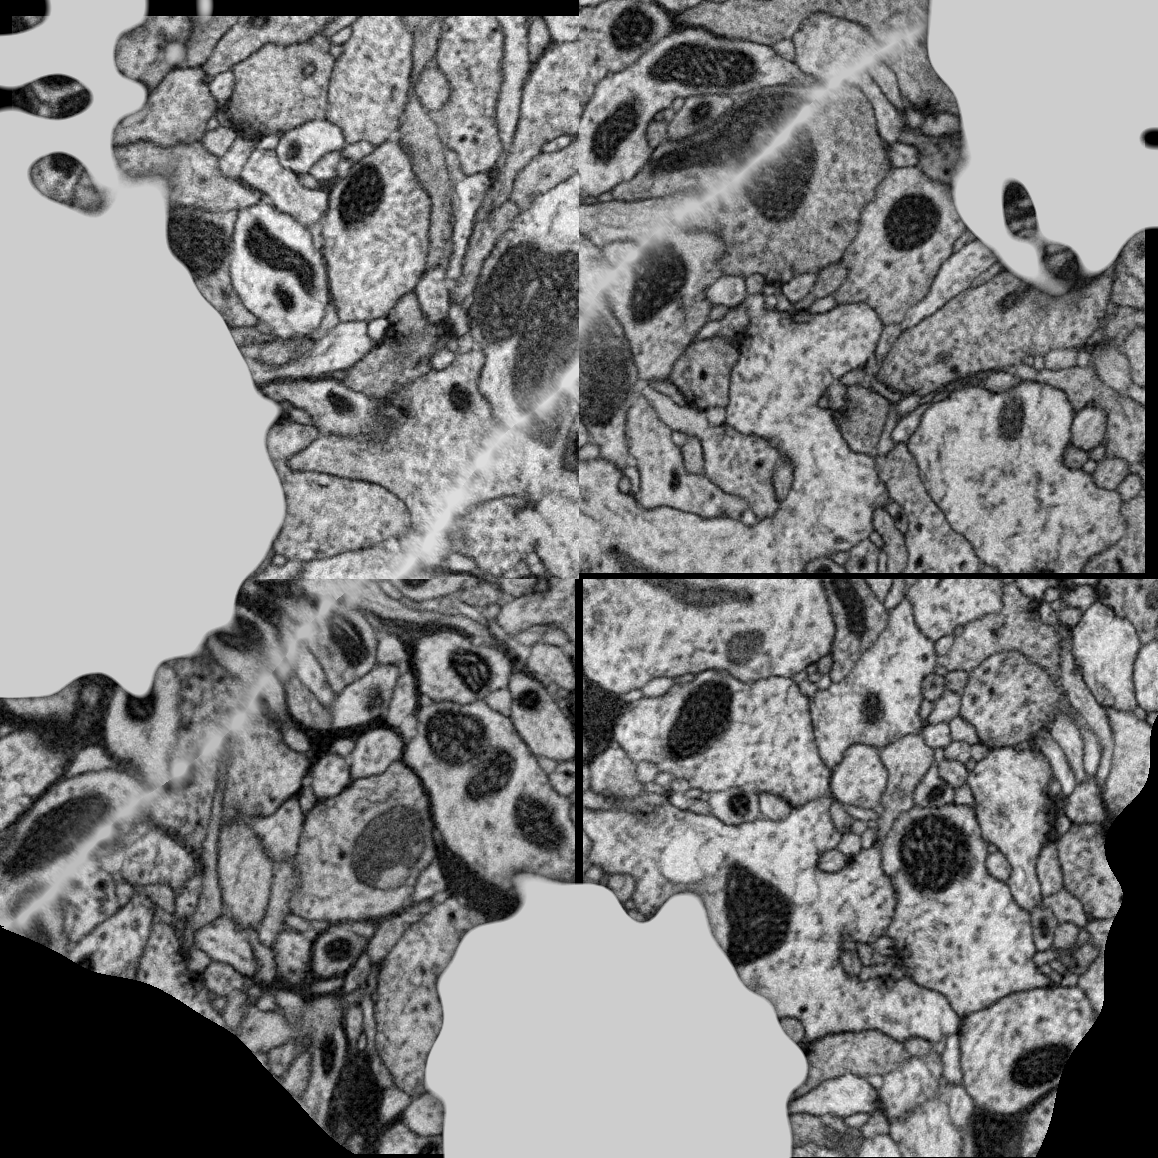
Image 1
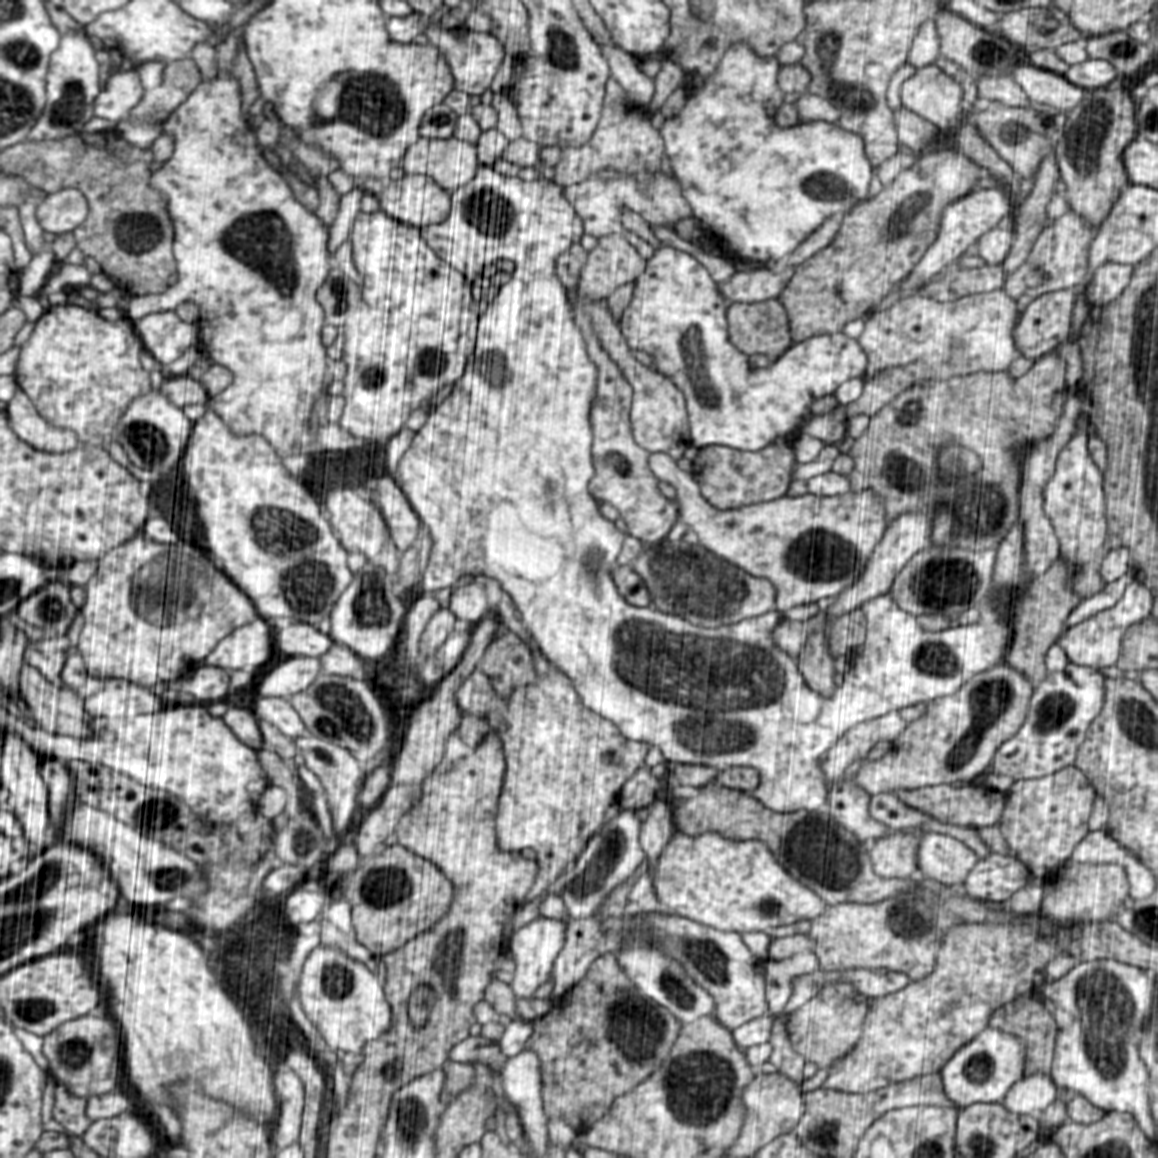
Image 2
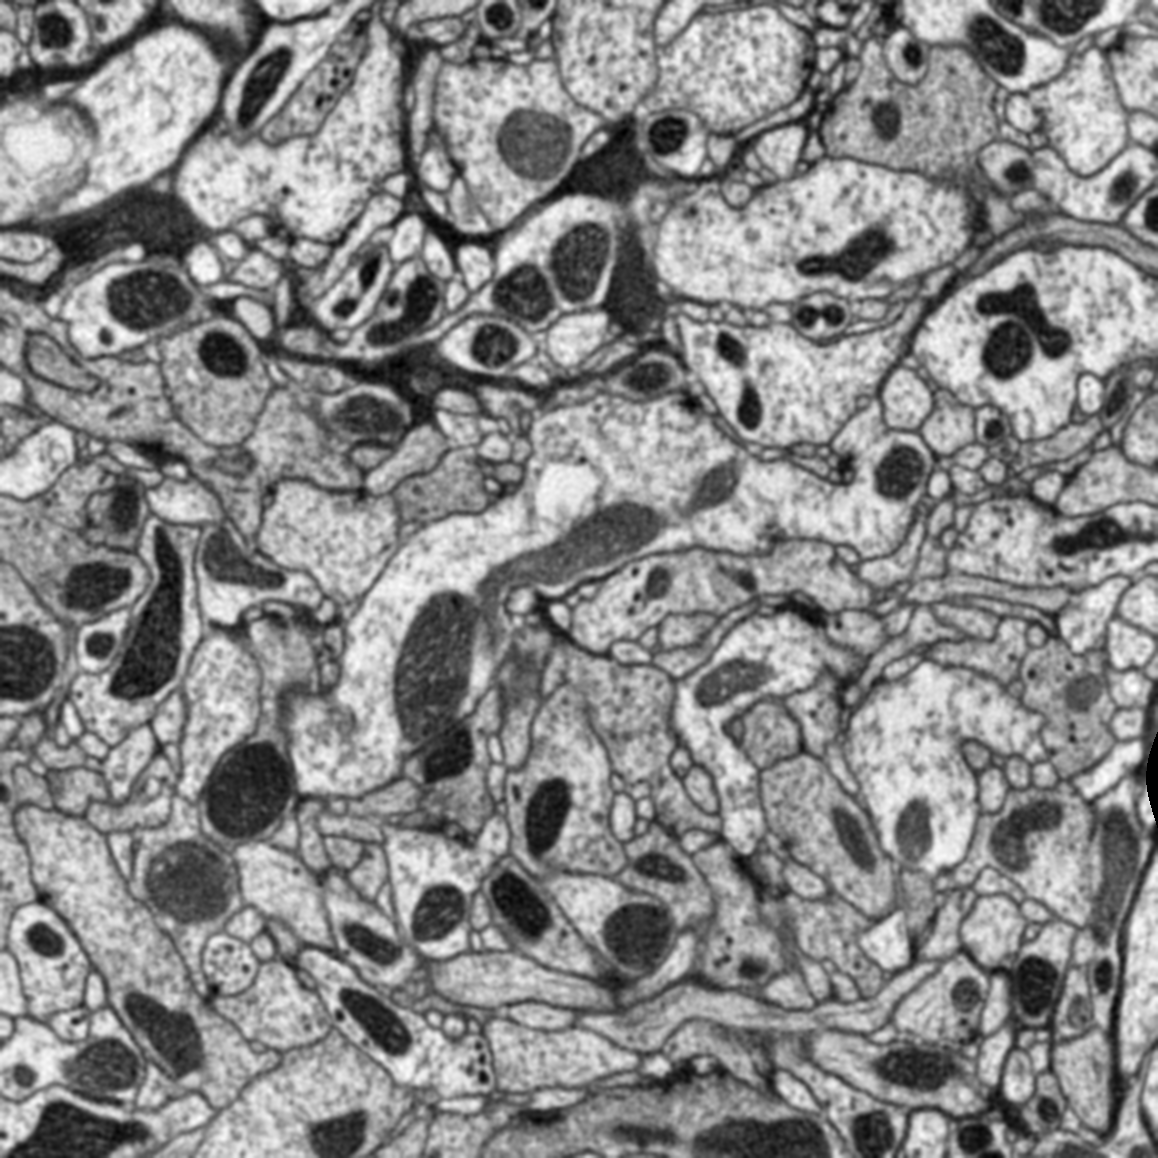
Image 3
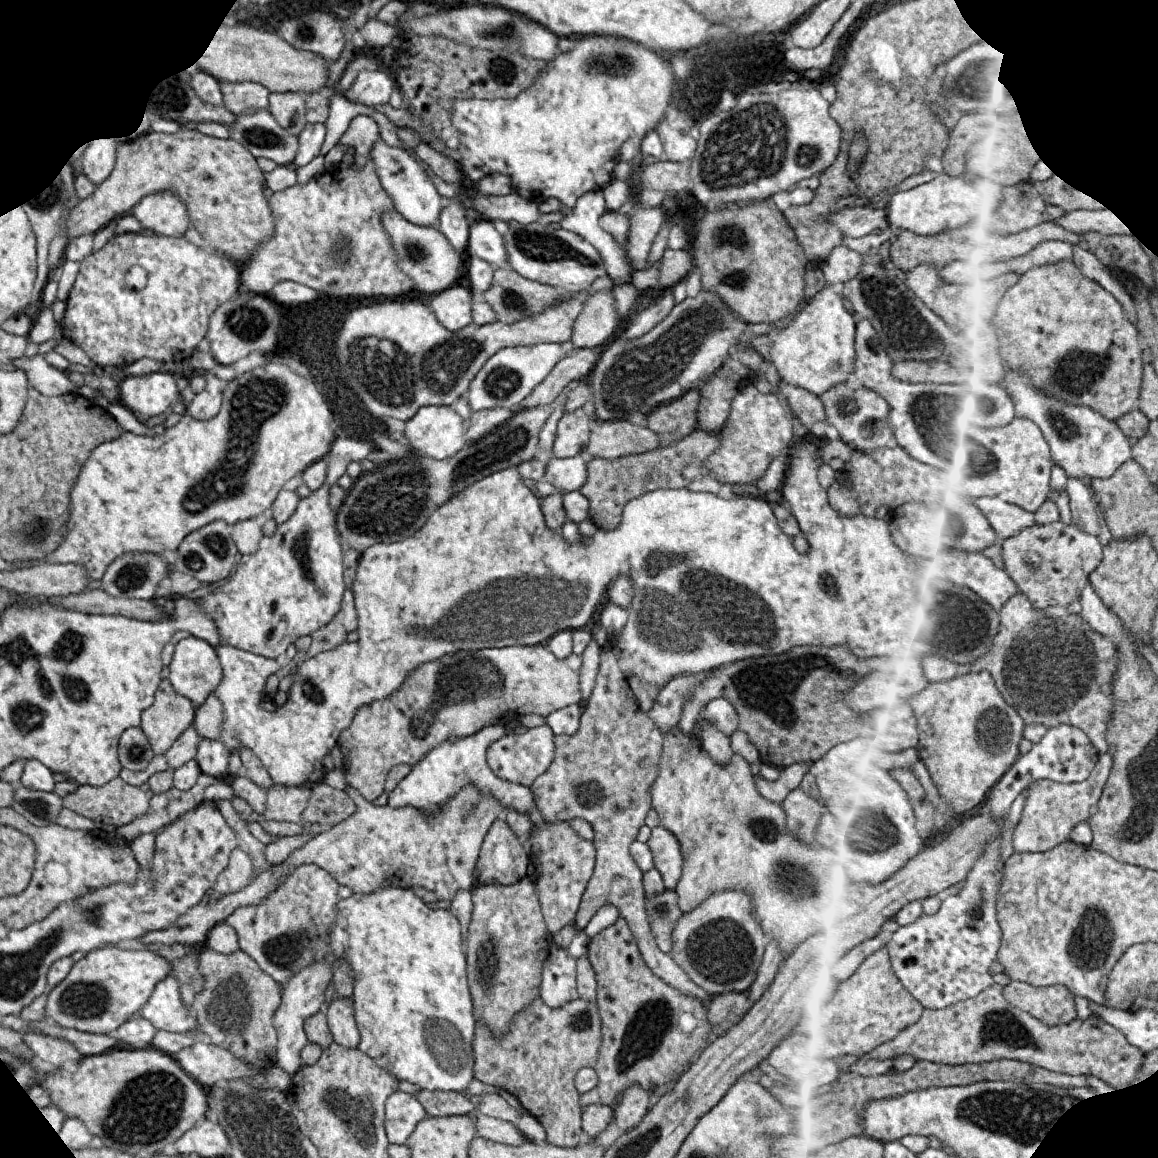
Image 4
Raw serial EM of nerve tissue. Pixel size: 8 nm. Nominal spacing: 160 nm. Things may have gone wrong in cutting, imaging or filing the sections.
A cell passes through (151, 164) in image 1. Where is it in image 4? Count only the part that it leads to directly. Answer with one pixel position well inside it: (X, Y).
(1068, 335)

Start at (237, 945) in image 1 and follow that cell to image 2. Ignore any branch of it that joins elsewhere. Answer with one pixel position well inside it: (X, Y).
(20, 766)

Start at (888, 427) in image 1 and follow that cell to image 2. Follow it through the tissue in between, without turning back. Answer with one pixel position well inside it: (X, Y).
(599, 203)

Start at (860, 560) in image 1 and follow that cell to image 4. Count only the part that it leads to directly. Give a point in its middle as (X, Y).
(463, 693)

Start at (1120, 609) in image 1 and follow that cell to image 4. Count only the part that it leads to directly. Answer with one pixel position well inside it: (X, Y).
(235, 1008)

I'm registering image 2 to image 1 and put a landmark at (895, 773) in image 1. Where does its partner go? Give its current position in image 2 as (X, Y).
(434, 166)

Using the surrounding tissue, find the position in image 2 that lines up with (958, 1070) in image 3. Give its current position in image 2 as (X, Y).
(1090, 139)

